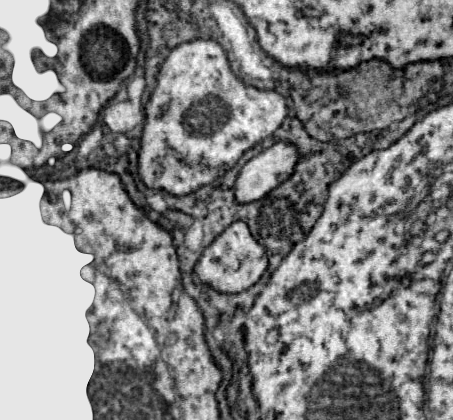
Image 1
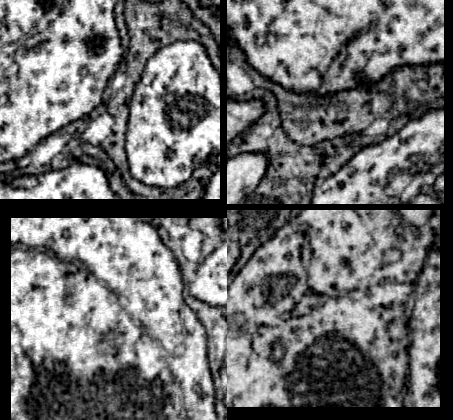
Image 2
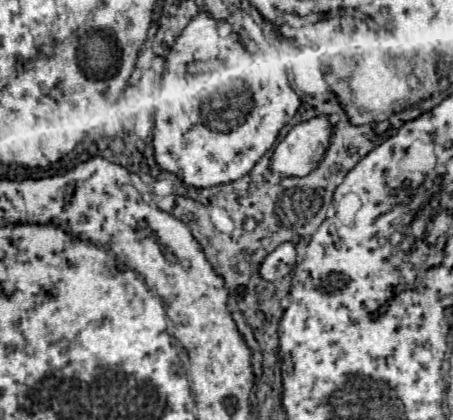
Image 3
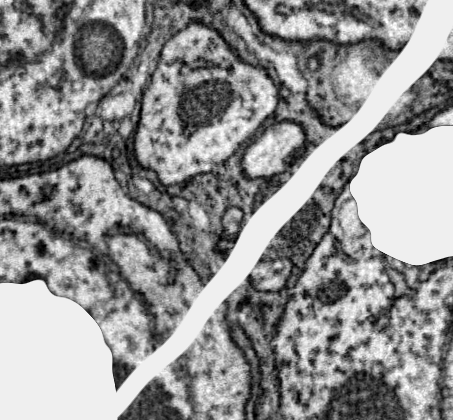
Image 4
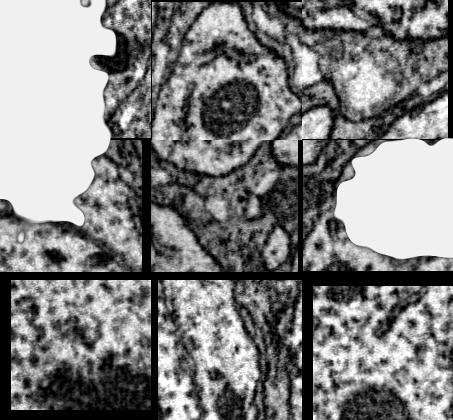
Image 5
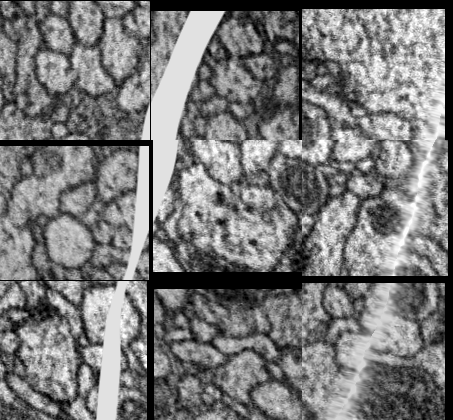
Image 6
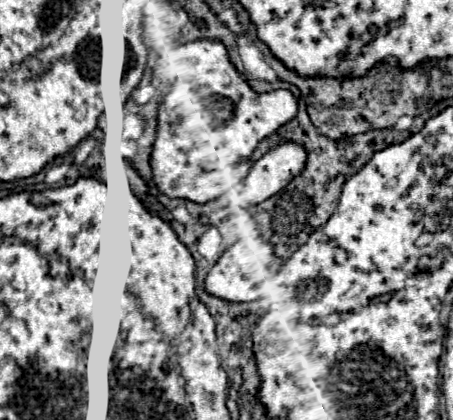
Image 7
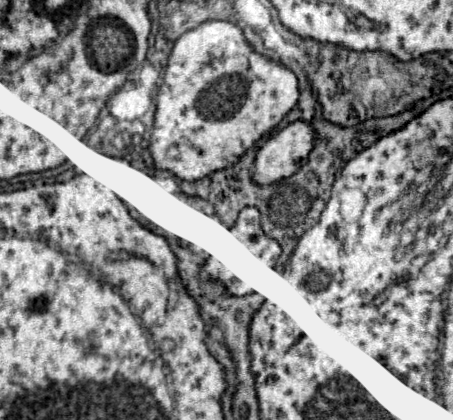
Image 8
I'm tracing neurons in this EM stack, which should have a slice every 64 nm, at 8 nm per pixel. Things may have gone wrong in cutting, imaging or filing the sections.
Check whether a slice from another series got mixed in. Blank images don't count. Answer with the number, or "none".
6

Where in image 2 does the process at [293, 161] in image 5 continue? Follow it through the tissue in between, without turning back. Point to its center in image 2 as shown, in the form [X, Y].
[242, 174]

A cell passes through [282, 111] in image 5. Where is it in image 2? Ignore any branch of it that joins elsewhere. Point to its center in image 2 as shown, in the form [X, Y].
[181, 116]

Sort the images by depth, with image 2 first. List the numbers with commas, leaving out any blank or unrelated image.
2, 7, 1, 8, 4, 3, 5

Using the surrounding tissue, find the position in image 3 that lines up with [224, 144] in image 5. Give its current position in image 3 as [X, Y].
[233, 151]

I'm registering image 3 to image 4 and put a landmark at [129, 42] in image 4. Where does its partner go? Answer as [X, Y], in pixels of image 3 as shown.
[129, 47]

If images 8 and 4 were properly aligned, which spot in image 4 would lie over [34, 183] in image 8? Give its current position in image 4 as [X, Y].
[31, 173]

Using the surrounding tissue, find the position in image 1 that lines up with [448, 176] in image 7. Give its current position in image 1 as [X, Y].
[434, 183]

